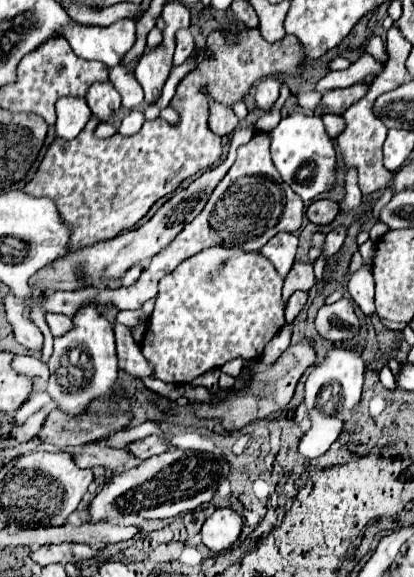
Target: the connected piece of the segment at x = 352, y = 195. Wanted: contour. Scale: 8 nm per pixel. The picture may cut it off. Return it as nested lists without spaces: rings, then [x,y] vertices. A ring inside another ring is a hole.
[[[349,169],[344,177],[345,197],[341,203],[342,212],[351,212],[362,203],[362,193],[357,183],[357,171]]]

